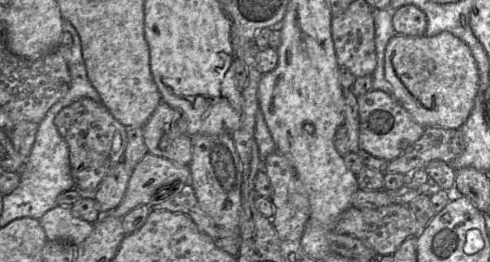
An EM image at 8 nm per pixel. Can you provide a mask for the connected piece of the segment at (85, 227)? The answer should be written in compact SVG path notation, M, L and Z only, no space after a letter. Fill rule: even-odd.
M57 205L39 219L50 241L66 241L74 246L83 242L92 232L93 224L74 216L71 207Z

